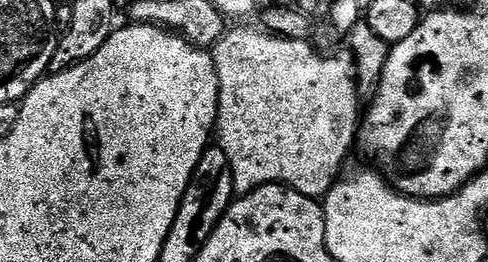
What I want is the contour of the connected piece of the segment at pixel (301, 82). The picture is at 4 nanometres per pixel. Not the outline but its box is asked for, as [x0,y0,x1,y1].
[211,28,363,198]

